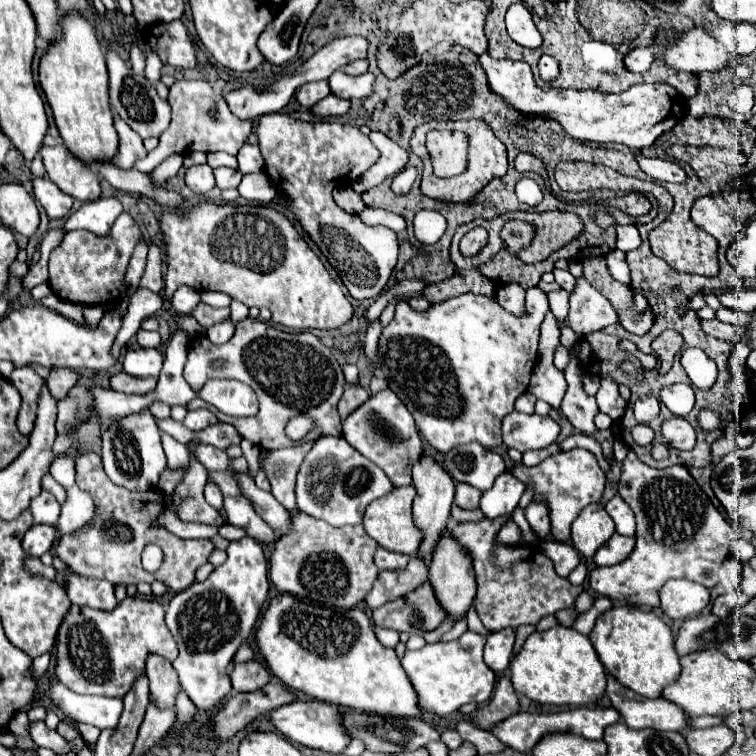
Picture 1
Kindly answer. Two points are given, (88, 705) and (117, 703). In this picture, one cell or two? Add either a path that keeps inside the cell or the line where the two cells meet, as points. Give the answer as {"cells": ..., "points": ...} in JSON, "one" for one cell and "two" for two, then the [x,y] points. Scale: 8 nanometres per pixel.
{"cells":"one","points":[[103,703]]}

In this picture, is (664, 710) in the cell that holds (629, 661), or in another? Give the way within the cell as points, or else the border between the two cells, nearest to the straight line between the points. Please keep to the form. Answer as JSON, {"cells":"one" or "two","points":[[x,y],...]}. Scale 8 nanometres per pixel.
{"cells":"two","points":[[608,675],[613,676],[623,686],[630,688],[634,693],[640,694],[645,698],[656,700],[663,697]]}

